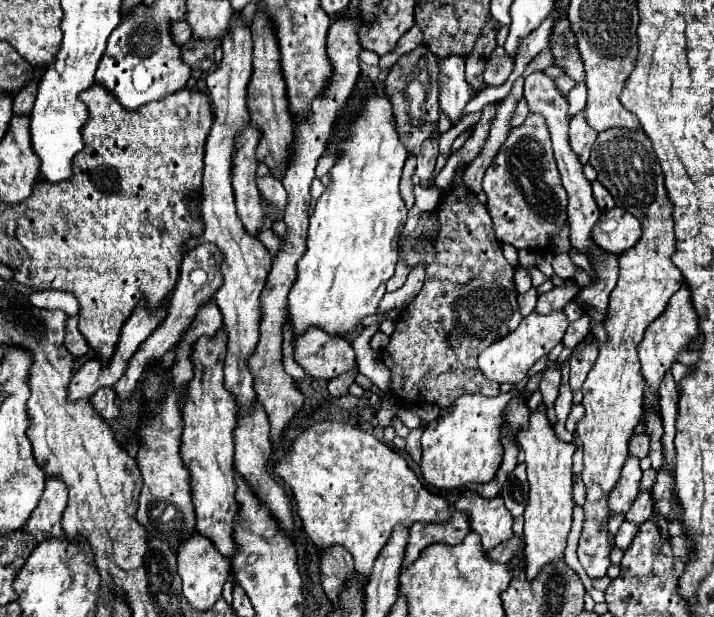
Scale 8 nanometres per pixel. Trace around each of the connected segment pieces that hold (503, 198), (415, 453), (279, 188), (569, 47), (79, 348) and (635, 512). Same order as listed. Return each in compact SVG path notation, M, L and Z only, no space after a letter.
M528 114L526 122L508 132L498 156L494 156L490 168L484 176L484 192L488 196L488 212L494 222L494 232L502 244L510 244L516 250L546 250L552 244L552 238L566 224L566 204L568 196L562 188L562 178L558 176L558 166L554 164L550 132L540 114Z
M414 428L406 438L406 452L414 458L414 462L420 462L420 436L422 428Z
M268 174L268 176L256 178L256 186L258 186L258 190L260 190L260 194L262 194L264 200L268 200L270 204L276 204L284 212L286 190L284 190L284 186L282 186L280 180L274 180L274 176Z
M566 14L556 22L552 38L550 38L550 50L556 58L558 66L564 66L566 72L576 80L582 82L584 80L584 66L582 66L582 58L578 54L576 48L576 38L570 30L570 24L566 20Z
M70 316L68 318L68 328L66 328L66 338L64 338L64 346L68 348L68 352L72 356L84 356L88 352L88 344L84 340L84 336L78 330L78 316Z
M642 490L638 494L638 498L634 500L630 512L626 512L626 520L634 522L634 524L642 524L644 520L648 520L650 514L652 514L652 498L650 498L650 492Z

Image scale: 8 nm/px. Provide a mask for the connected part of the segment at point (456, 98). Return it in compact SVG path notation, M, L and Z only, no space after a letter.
M450 56L446 60L440 60L440 110L450 118L452 124L456 124L466 104L474 98L472 86L466 82L464 76L464 58L462 56Z

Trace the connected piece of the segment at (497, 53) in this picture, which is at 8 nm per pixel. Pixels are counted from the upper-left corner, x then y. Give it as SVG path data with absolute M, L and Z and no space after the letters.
M496 46L492 56L488 56L484 64L484 82L488 82L490 86L504 84L512 72L512 66L514 66L514 60L506 54L502 46Z

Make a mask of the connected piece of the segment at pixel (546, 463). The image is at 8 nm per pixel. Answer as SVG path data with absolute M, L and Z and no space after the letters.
M540 406L530 416L530 428L518 432L518 444L526 452L528 466L528 482L530 496L524 512L524 556L526 556L526 578L534 580L546 564L564 558L566 538L572 526L572 456L576 452L576 444L568 444L556 438L546 418L544 406Z

